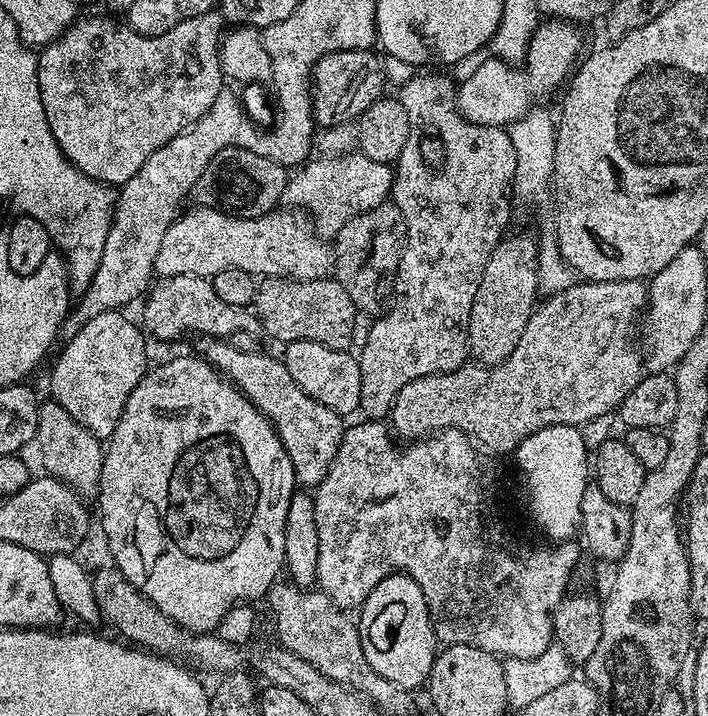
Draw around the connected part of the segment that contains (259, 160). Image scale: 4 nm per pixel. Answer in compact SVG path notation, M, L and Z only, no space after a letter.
M227 148L210 158L210 166L206 166L198 182L194 182L190 196L193 201L196 199L199 207L228 212L231 216L254 218L273 211L284 200L284 187L289 179L283 164L262 158L262 154L250 150Z

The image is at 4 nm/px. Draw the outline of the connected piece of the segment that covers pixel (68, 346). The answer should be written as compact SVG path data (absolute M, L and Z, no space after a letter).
M117 310L103 312L90 318L90 322L86 322L82 326L82 330L78 330L78 334L67 337L63 341L64 349L61 350L60 357L57 358L56 365L52 368L51 399L56 400L58 406L62 406L62 410L66 410L66 414L70 414L70 418L74 418L74 422L86 426L86 430L90 430L90 434L101 438L107 438L114 434L114 430L118 426L118 418L122 418L126 398L130 398L130 390L134 390L134 386L138 386L138 382L150 367L148 348L144 345L145 333L137 321L135 324L134 321L127 320L124 315L123 311Z

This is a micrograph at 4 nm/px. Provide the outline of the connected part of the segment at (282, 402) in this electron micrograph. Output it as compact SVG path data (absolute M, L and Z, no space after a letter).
M204 338L199 342L200 359L212 365L225 380L229 380L239 392L244 393L244 397L267 420L272 421L278 438L294 466L297 485L308 490L319 488L342 446L345 417L330 410L330 406L322 406L322 402L314 402L314 398L310 398L310 394L306 394L302 386L294 382L294 378L290 378L290 370L286 370L283 359L276 357L275 360L274 357L267 356L264 350L242 353L234 350L224 338Z

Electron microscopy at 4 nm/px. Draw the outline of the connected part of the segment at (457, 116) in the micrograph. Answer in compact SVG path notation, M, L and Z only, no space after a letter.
M416 76L401 86L398 99L402 106L406 106L406 118L410 118L410 134L406 137L406 146L402 154L395 162L392 178L391 203L397 204L402 210L402 218L406 218L406 238L400 265L396 271L396 287L394 299L390 307L383 314L377 315L364 340L364 345L358 351L360 361L360 373L362 374L362 394L360 395L359 411L365 412L367 419L372 422L380 422L392 411L392 403L396 395L410 382L414 382L423 376L437 376L439 372L453 372L456 368L463 368L470 356L468 347L468 327L470 326L470 306L474 306L474 294L478 294L478 282L482 282L482 274L486 270L486 262L490 262L490 254L500 245L509 231L508 219L512 216L512 183L514 182L514 142L510 140L509 129L498 126L482 126L470 122L458 110L456 105L457 85L451 84L444 76Z

